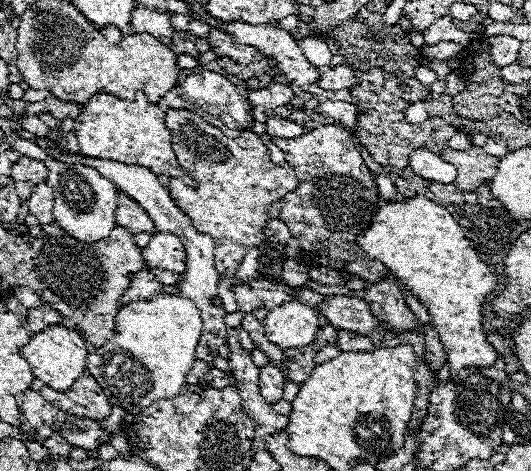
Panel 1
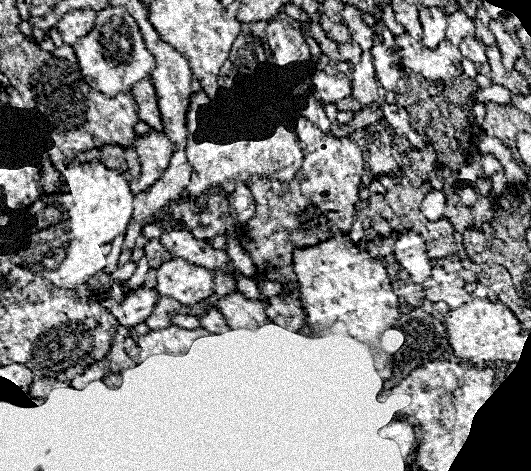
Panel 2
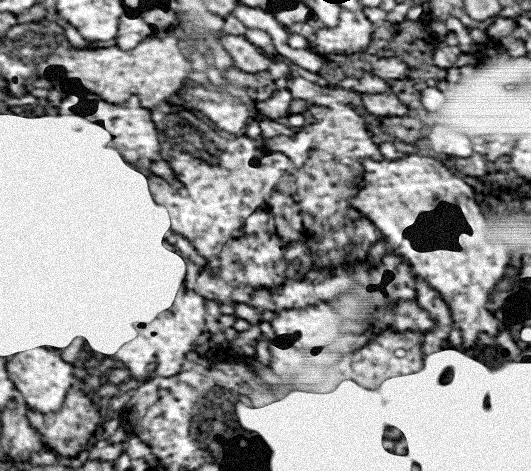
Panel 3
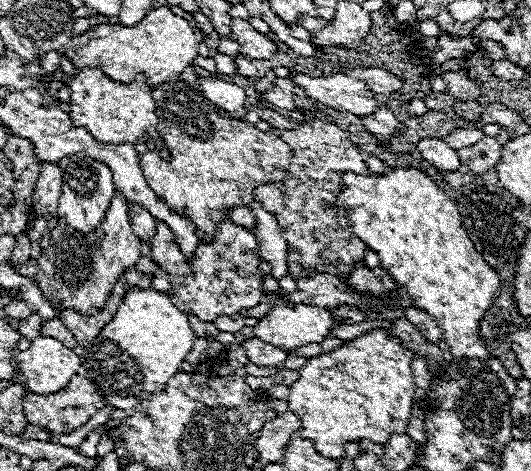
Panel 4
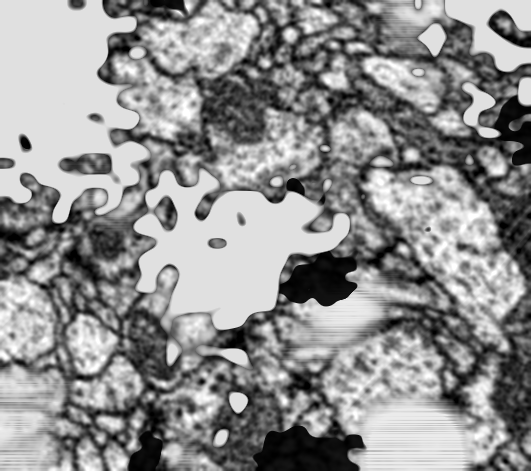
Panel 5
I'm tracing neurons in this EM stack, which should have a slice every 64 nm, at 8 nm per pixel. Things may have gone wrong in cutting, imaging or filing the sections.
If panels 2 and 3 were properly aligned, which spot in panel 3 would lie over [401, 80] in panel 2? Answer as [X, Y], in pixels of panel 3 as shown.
[325, 65]

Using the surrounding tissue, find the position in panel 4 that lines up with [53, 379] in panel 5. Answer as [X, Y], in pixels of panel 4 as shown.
[6, 398]

